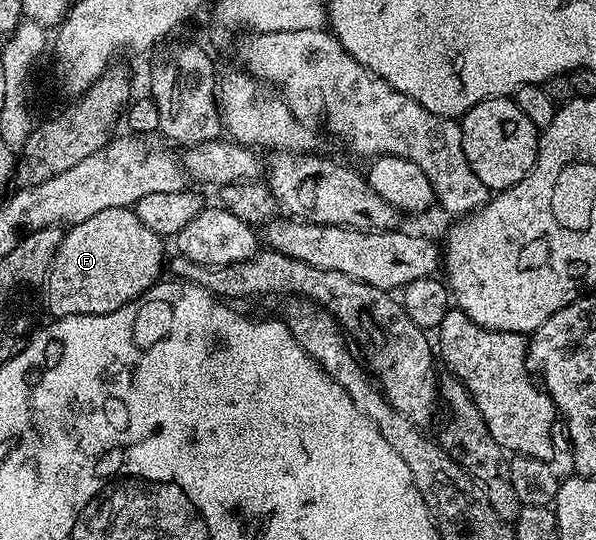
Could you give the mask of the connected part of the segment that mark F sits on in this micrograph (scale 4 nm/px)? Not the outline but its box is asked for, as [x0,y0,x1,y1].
[45,206,165,319]

